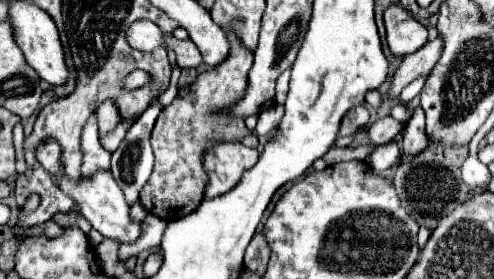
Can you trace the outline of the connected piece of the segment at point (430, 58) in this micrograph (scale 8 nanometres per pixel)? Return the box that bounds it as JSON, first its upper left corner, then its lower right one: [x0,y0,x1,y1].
[389,38,441,98]

